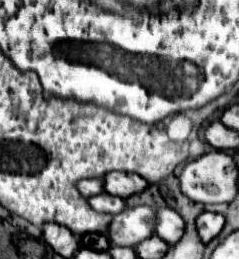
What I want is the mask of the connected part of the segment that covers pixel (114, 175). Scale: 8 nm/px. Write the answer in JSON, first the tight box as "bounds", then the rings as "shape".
{"bounds":[104,172,148,198],"shape":[[[110,172],[108,176],[104,176],[104,184],[108,194],[120,196],[120,198],[140,194],[148,188],[148,182],[142,176],[128,174],[128,172]]]}

